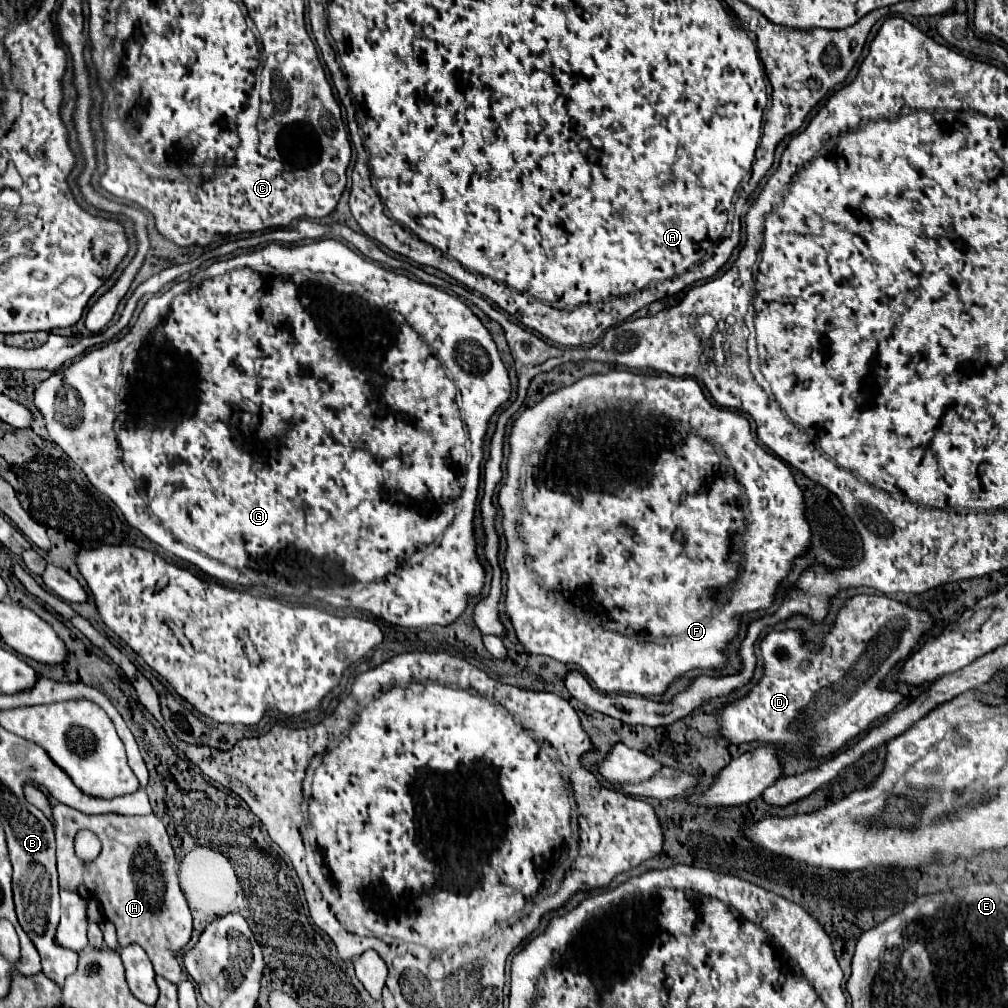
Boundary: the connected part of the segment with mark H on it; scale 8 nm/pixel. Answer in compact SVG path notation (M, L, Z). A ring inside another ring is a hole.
M61 803L52 807L52 814L57 836L59 884L73 888L85 884L91 896L103 904L105 918L115 924L119 946L137 942L145 948L155 972L177 984L183 974L177 956L191 938L191 912L179 888L175 852L165 824L155 814L89 816ZM79 830L91 830L103 844L99 858L91 864L79 862L73 852L73 840Z

